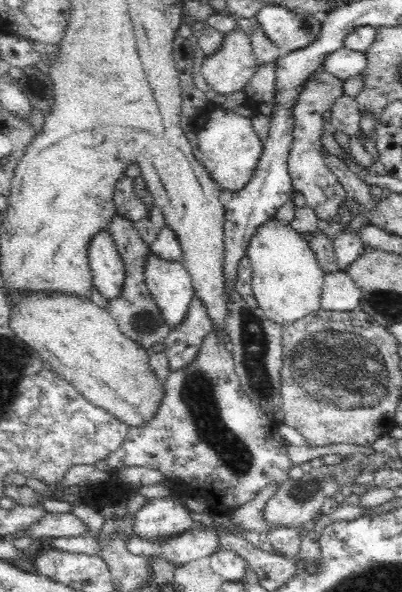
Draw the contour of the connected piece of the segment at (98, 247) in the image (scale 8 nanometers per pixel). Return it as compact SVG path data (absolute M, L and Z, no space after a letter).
M107 229L96 232L94 238L90 240L88 264L93 286L107 301L117 300L122 293L125 264Z

